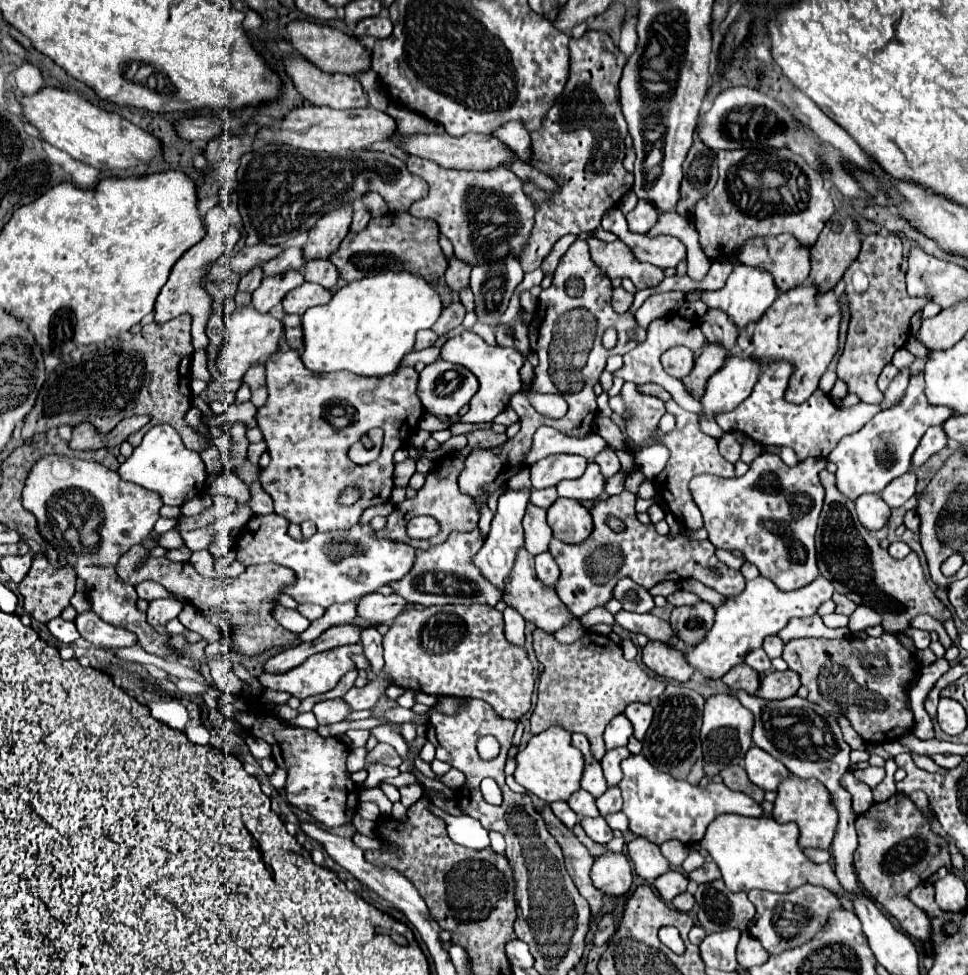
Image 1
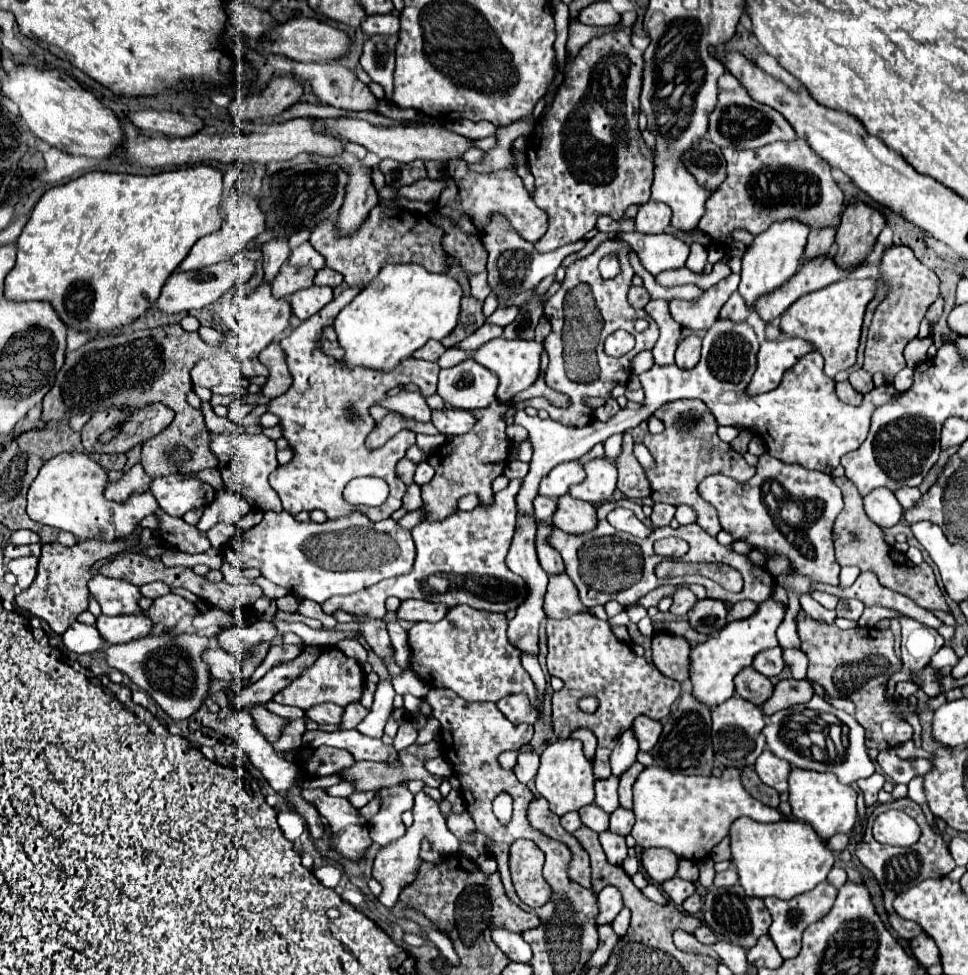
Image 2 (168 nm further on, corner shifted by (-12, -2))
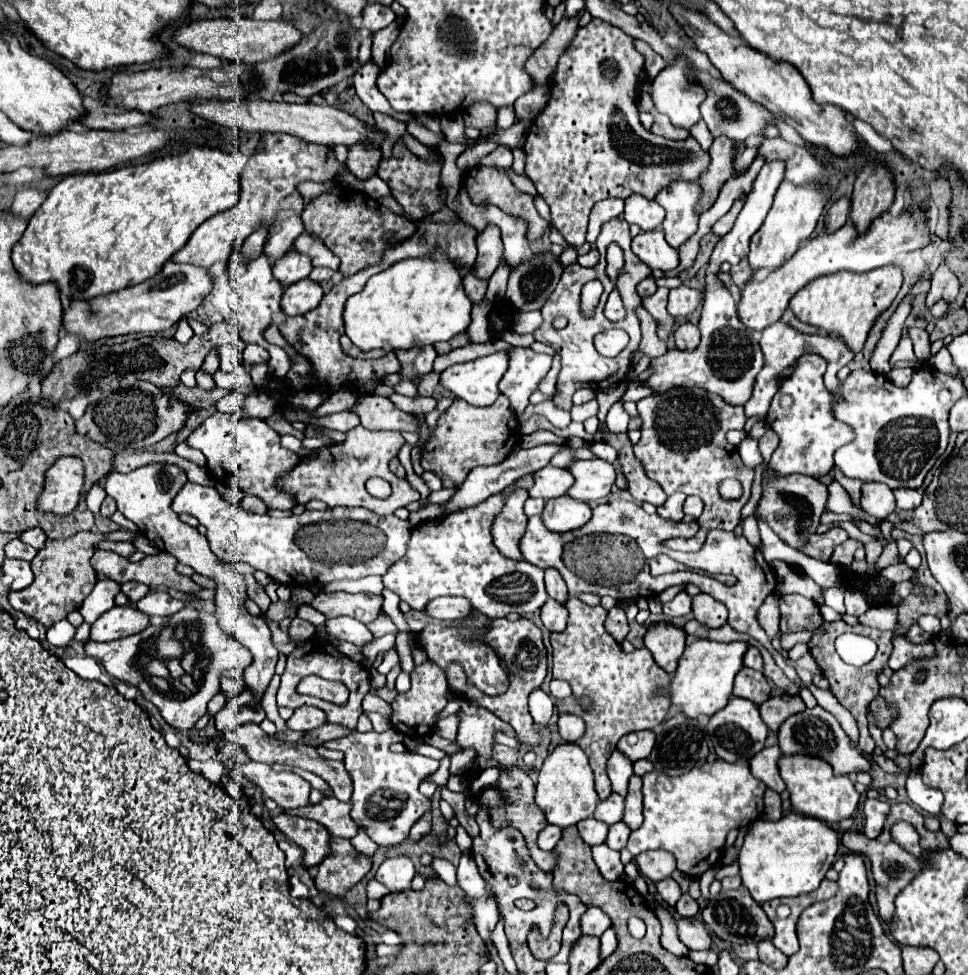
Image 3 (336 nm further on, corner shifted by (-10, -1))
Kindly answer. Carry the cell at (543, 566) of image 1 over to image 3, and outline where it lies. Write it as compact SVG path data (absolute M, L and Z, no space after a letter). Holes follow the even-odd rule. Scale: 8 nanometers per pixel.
M549 598L545 602L545 606L541 606L541 620L543 620L543 626L549 632L561 632L561 630L565 630L567 618L569 618L569 612L565 610L565 604L553 602L553 598Z

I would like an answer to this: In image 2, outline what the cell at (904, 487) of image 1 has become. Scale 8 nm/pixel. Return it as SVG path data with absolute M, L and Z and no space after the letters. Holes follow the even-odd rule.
M901 487L901 489L895 491L895 497L903 505L903 509L909 509L921 499L921 491L917 487Z

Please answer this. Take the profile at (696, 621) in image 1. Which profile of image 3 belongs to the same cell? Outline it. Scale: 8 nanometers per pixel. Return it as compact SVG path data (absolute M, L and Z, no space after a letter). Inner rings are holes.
M709 594L693 596L693 616L697 622L701 622L709 628L721 628L723 624L727 624L725 604L711 598Z

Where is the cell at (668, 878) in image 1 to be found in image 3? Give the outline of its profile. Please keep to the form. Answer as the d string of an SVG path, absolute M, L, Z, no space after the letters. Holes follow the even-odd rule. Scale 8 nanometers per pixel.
M665 878L665 880L657 882L657 892L663 898L663 902L669 904L669 906L675 906L677 900L681 898L681 894L683 894L681 886L673 878Z

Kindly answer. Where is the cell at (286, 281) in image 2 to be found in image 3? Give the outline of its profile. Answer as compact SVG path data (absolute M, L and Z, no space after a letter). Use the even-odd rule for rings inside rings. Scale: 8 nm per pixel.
M293 248L289 250L289 254L285 254L285 258L277 260L273 266L273 276L281 282L283 288L291 286L293 282L299 282L303 278L309 276L309 272L313 270L309 258L305 258L303 254L297 254Z

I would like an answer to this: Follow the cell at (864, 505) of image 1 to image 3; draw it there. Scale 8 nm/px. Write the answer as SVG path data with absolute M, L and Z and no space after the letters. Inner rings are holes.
M879 482L863 484L863 490L861 490L861 508L869 516L877 518L879 522L885 520L897 508L893 490L889 486L885 486L885 484L879 484Z

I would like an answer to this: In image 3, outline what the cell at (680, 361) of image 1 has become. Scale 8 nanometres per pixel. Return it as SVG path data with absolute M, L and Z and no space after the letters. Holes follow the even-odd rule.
M691 322L681 324L681 326L673 332L673 336L675 336L675 346L677 346L679 350L695 350L695 348L697 348L699 330L697 330L695 324L691 324Z

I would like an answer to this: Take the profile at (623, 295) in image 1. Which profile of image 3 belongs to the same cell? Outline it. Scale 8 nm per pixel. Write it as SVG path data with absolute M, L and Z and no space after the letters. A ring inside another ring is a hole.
M649 276L649 278L645 278L645 280L641 280L641 282L637 284L637 294L639 294L641 298L647 298L647 296L655 294L655 290L657 290L657 284L655 284L655 278L653 278L653 276Z

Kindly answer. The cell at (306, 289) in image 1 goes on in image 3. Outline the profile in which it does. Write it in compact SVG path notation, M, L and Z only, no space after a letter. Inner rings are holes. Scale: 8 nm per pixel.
M303 278L301 282L295 282L285 288L281 298L281 308L287 316L305 314L307 310L315 310L323 296L325 296L323 288L317 282Z

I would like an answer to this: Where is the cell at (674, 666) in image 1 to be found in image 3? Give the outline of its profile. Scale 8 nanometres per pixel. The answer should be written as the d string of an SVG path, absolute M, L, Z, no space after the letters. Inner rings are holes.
M665 622L653 624L645 634L645 648L667 674L673 674L685 650L685 632Z

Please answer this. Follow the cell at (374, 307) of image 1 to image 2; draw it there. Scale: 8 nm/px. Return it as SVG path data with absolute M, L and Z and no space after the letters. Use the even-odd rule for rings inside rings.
M419 265L383 267L375 281L345 305L333 321L339 345L345 349L345 363L349 367L365 365L391 371L429 339L441 341L455 329L461 311L461 295L461 285L445 273L429 273Z

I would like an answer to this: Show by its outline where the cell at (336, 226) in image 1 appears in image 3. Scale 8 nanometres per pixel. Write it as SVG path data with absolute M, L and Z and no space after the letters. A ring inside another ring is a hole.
M351 146L345 166L357 180L367 180L373 174L377 174L379 160L381 160L381 150L363 148L363 146Z

